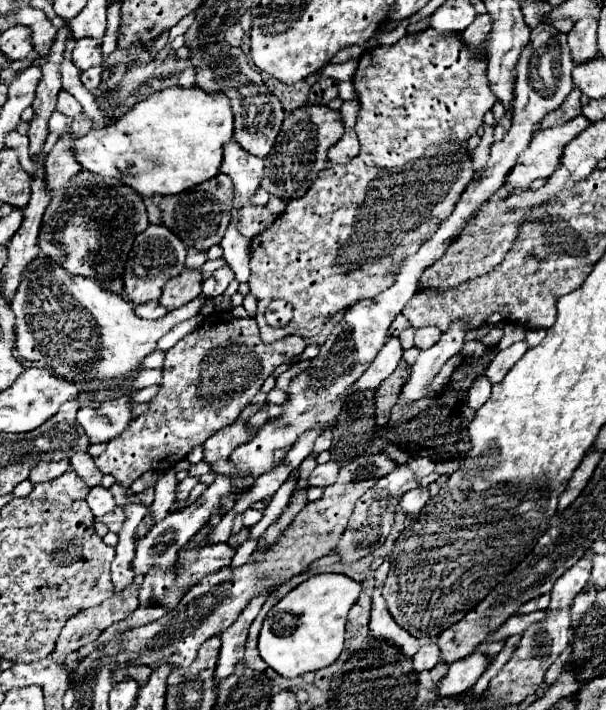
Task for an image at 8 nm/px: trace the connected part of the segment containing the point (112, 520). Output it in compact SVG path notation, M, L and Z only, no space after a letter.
M116 507L114 511L110 511L106 517L102 517L102 521L110 527L110 531L120 531L120 525L124 521L124 509L122 507Z

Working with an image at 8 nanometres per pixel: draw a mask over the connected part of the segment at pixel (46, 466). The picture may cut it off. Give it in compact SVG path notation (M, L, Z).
M62 459L62 461L42 461L38 463L32 473L30 473L30 481L32 483L44 483L44 481L52 481L56 479L58 475L66 473L70 467L70 461L68 459Z

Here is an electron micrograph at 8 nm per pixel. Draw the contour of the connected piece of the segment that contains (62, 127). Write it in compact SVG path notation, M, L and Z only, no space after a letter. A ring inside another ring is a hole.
M54 111L54 113L52 113L52 117L50 117L50 133L58 135L58 137L64 137L68 127L70 127L70 119L64 119L64 115L62 115L62 113Z

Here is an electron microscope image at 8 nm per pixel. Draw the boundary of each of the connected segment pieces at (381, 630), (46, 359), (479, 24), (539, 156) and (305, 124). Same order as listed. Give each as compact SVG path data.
M380 589L372 593L372 615L370 615L370 635L376 639L386 639L398 645L404 655L412 657L422 645L431 643L432 637L412 637L408 631L404 631L388 613L386 601L382 599Z
M46 255L36 257L32 265L24 271L24 281L20 281L20 289L16 291L16 301L12 301L12 311L16 315L16 351L22 359L38 361L46 367L52 367L52 357L76 357L74 365L56 365L52 367L62 379L68 379L78 387L78 395L74 397L82 407L78 411L78 423L84 427L90 443L106 443L118 437L132 421L132 385L140 373L140 363L146 355L150 355L158 341L180 321L186 321L198 315L206 297L198 295L188 305L172 309L164 317L156 321L140 319L132 313L132 303L124 301L116 293L108 293L96 285L96 281L88 277L72 277L64 267L52 261Z
M484 13L484 15L478 15L478 17L474 19L474 23L468 25L468 27L462 31L460 41L462 41L470 51L480 49L482 43L484 43L484 37L488 35L490 23L492 23L492 19L490 19L486 13Z
M578 115L578 117L570 119L570 121L564 123L564 125L550 127L550 129L538 129L538 131L532 135L530 145L524 149L524 153L520 153L520 157L518 157L516 165L512 167L512 171L506 175L504 189L508 189L510 193L516 193L516 191L528 189L534 179L540 179L540 177L548 179L548 177L554 173L556 165L558 165L558 159L560 159L560 153L564 151L564 145L570 143L576 135L580 135L588 125L590 125L590 121L584 119L582 115Z
M306 103L294 111L290 111L282 123L282 129L276 137L272 151L264 157L266 173L260 183L270 195L276 195L284 201L302 197L318 173L328 165L328 149L344 135L344 123L340 111L330 109L328 105Z

